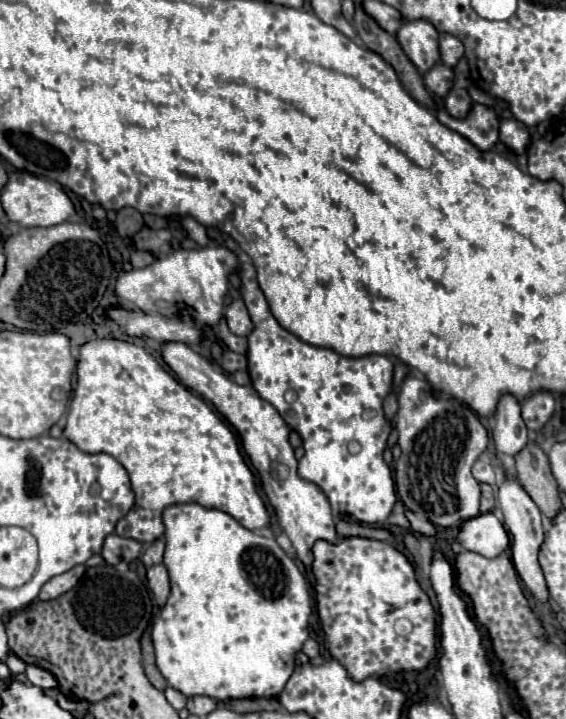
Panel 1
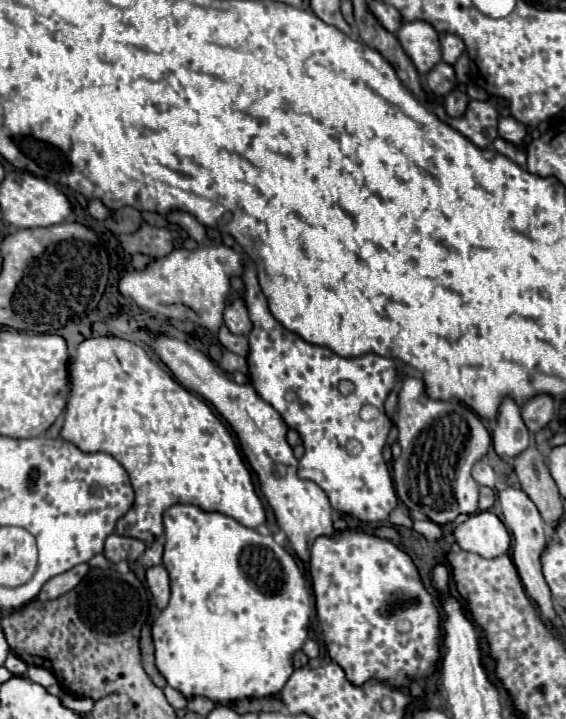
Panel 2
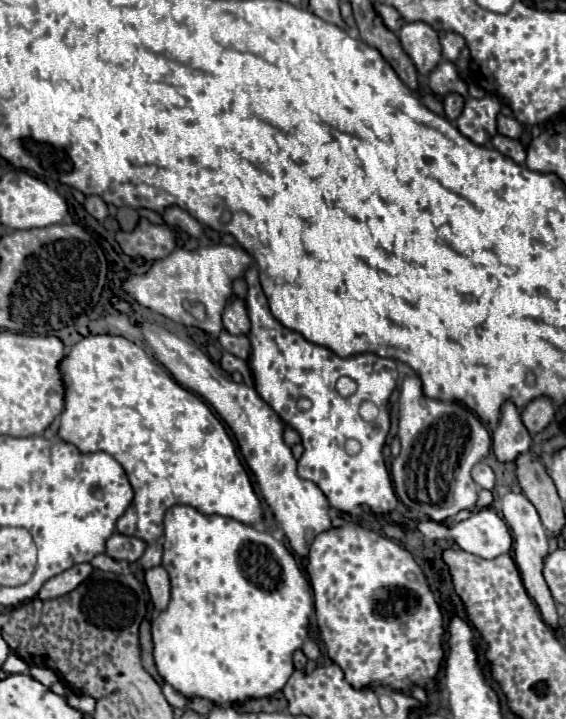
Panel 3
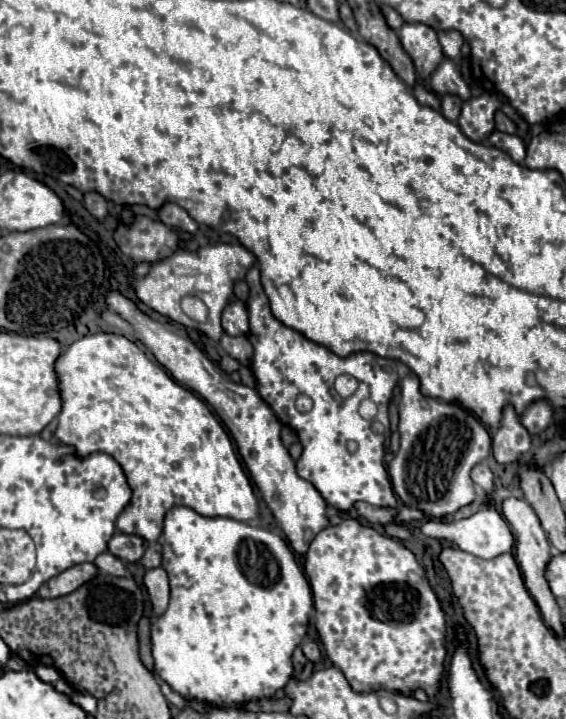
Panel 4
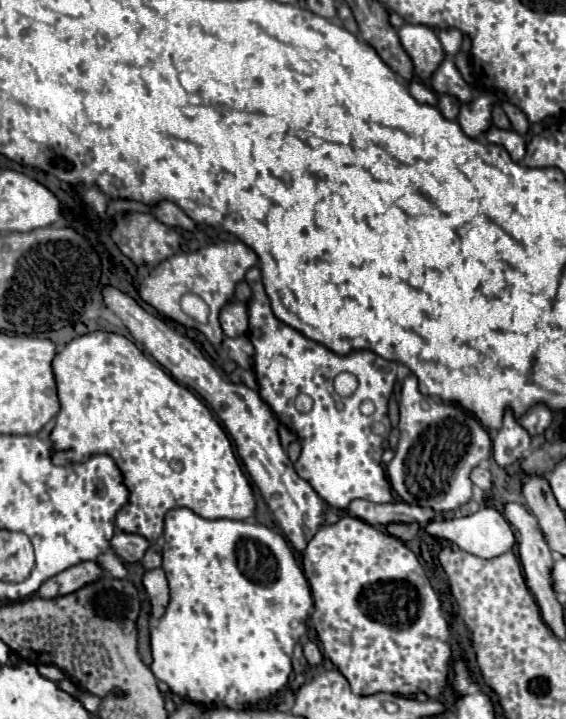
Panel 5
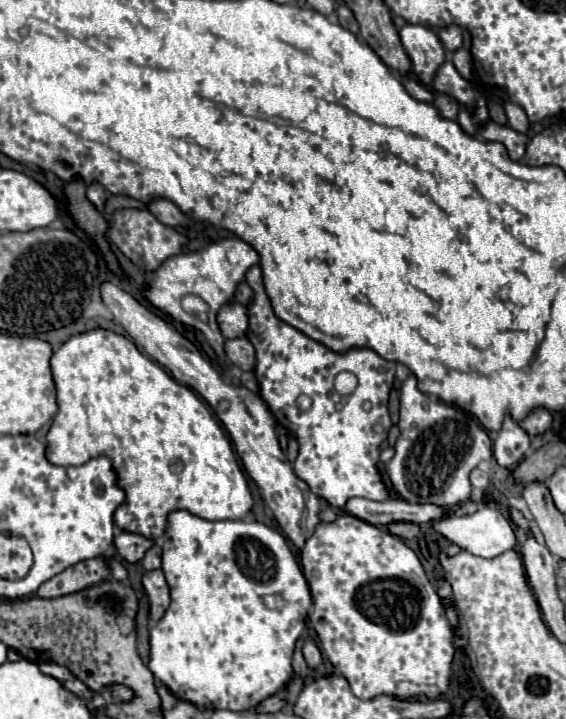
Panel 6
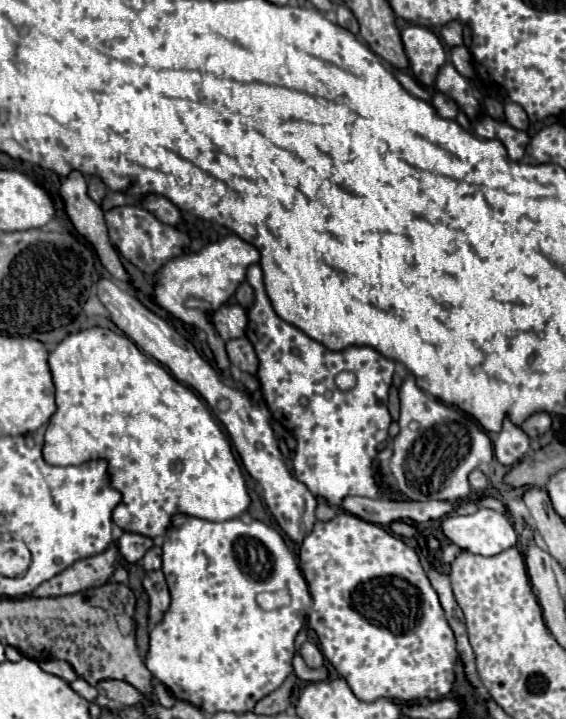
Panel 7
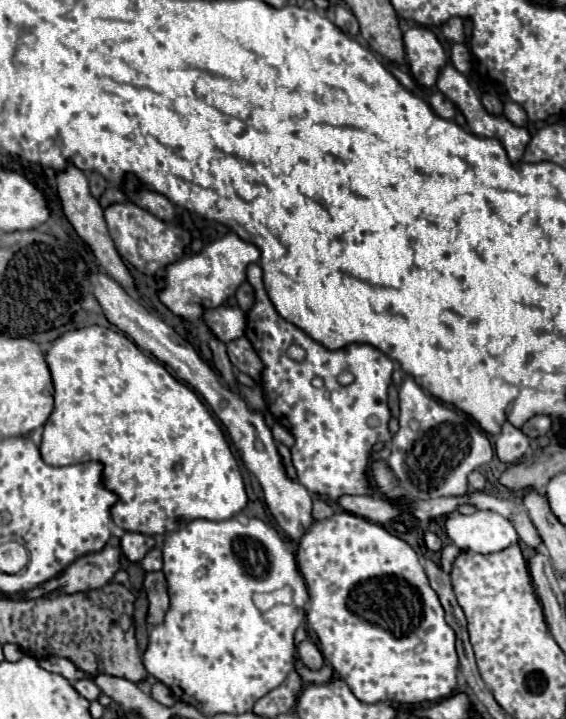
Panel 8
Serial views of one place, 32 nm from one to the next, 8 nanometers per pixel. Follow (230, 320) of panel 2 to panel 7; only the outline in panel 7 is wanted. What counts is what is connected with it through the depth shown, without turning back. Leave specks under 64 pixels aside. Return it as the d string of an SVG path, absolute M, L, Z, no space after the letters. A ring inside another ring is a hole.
M224 304L214 312L214 326L224 340L242 338L248 326L246 310L240 304Z

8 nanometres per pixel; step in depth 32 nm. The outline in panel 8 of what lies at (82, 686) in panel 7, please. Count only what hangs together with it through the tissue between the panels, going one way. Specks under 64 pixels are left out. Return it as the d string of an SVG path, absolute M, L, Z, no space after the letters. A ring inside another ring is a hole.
M82 678L82 680L76 680L74 684L72 684L74 688L76 688L76 692L80 692L86 700L96 700L98 696L100 696L100 688L94 684L94 682L90 682L90 680L86 680L86 678Z

